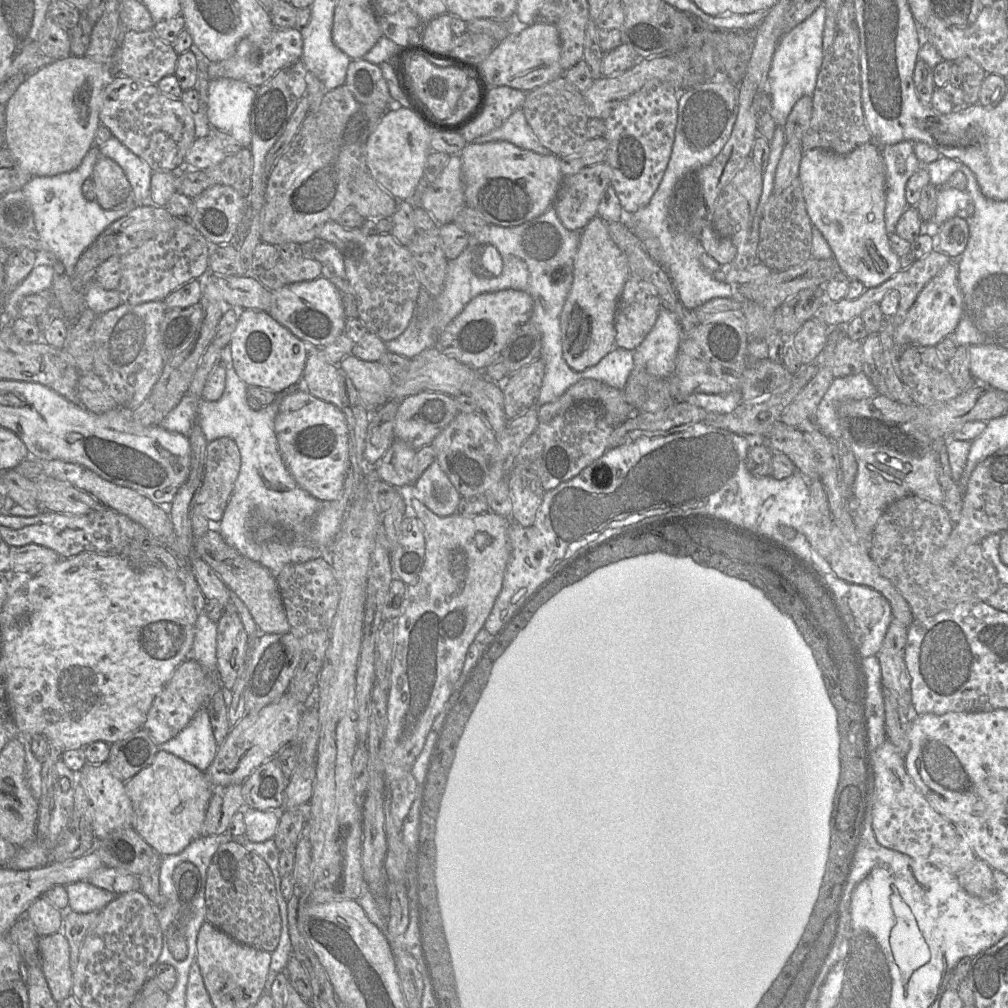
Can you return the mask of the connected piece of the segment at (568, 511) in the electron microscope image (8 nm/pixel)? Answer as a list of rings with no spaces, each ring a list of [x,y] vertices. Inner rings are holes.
[[[698,422],[681,432],[661,437],[641,437],[608,449],[578,475],[545,491],[531,526],[523,527],[513,520],[510,522],[510,557],[501,590],[483,628],[494,635],[543,581],[580,553],[610,536],[653,520],[702,513],[726,519],[736,526],[774,541],[807,563],[830,588],[860,654],[864,658],[877,655],[893,619],[889,601],[868,586],[839,578],[828,561],[811,545],[802,527],[803,518],[810,520],[809,481],[798,471],[781,480],[772,476],[752,475],[746,465],[749,448],[746,437]]]

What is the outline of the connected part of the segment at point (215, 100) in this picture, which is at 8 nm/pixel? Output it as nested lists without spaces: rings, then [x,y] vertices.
[[[230,78],[210,81],[205,121],[235,138],[243,148],[251,145],[251,110],[256,88]]]

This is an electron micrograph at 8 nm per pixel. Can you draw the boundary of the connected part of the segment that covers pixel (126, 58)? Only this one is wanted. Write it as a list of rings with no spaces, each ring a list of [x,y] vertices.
[[[153,29],[143,32],[127,31],[117,48],[116,68],[119,75],[157,84],[165,76],[175,74],[178,57],[173,45],[160,39]]]

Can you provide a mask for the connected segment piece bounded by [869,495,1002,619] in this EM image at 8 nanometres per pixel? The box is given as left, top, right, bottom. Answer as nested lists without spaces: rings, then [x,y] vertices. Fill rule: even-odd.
[[[909,495],[891,503],[872,531],[870,557],[908,602],[914,619],[927,619],[968,600],[986,601],[1002,586],[996,568],[982,555],[980,544],[971,544],[958,555],[948,552],[947,540],[953,528],[954,523],[943,504]]]

